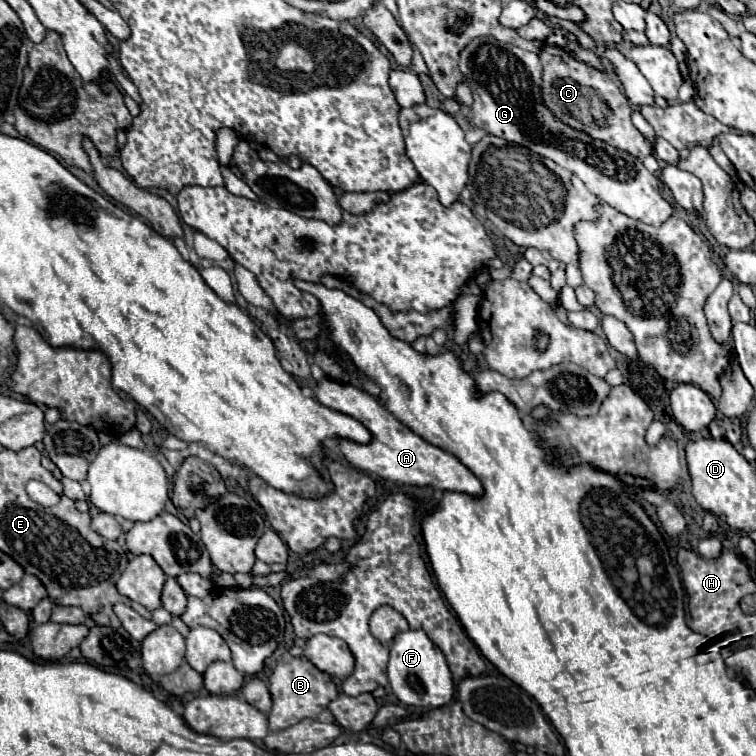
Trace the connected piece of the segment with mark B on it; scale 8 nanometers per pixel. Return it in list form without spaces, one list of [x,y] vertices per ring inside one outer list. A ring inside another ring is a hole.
[[[289,652],[283,654],[269,676],[271,694],[273,694],[273,710],[269,712],[269,730],[283,730],[297,724],[303,718],[313,718],[319,722],[335,722],[329,714],[327,704],[337,698],[337,688],[329,674],[317,670],[307,658],[295,658]]]

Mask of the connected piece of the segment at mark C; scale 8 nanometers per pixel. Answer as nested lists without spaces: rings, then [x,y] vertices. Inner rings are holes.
[[[545,46],[539,54],[543,64],[543,94],[545,104],[561,118],[563,122],[569,122],[569,126],[577,130],[585,130],[593,138],[599,138],[603,142],[609,142],[615,148],[621,148],[637,158],[645,158],[653,154],[651,144],[639,134],[639,130],[631,122],[631,108],[625,98],[625,94],[619,90],[615,80],[599,72],[595,68],[589,68],[587,64],[573,58],[573,54],[557,48],[557,46]]]

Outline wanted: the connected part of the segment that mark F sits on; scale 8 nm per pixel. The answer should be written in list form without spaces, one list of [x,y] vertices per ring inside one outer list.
[[[407,630],[395,636],[387,664],[387,676],[393,694],[407,706],[441,708],[453,698],[453,680],[443,652],[427,638],[423,630]]]

